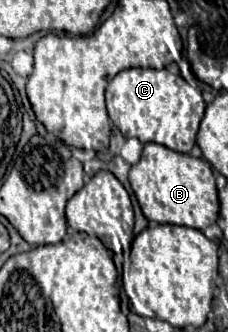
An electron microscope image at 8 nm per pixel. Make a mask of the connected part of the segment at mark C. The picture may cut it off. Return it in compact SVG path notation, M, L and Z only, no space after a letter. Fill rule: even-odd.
M183 59L178 63L179 73L174 74L167 68L160 69L126 69L120 71L106 87L106 107L108 107L108 115L112 119L112 123L122 131L122 135L128 137L136 137L142 143L160 143L166 145L172 151L178 153L190 153L190 149L196 143L196 133L198 133L198 125L204 117L204 109L206 103L202 96L202 90L196 76L194 75L190 64Z

